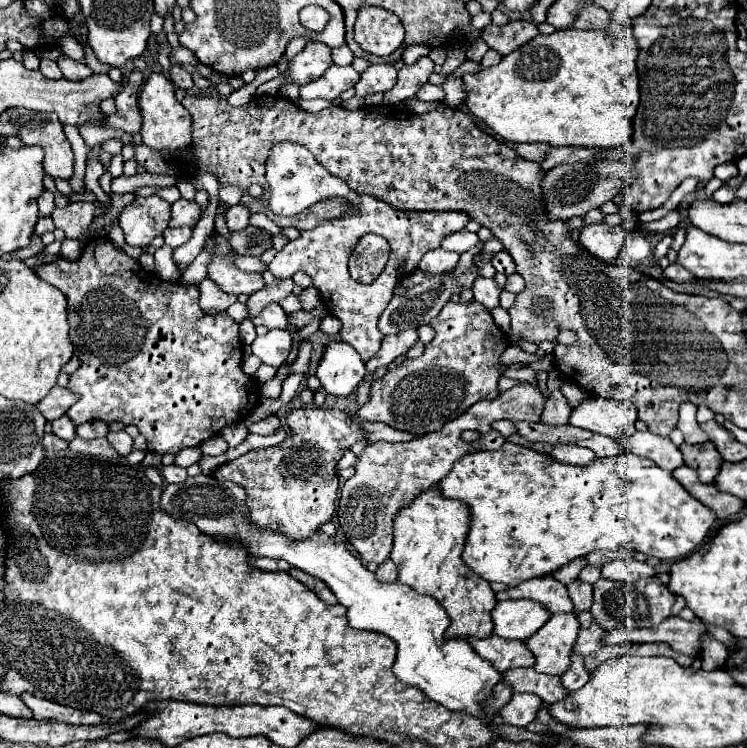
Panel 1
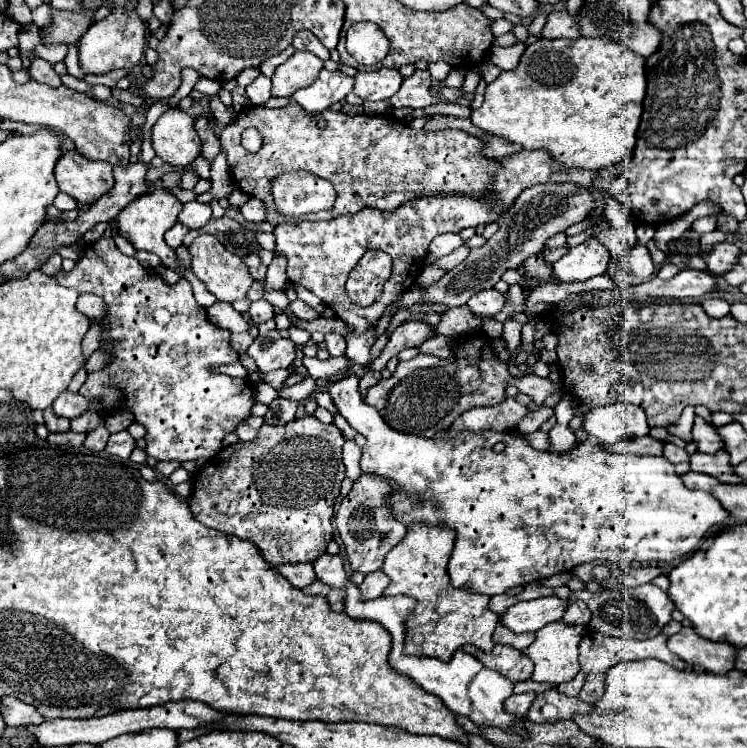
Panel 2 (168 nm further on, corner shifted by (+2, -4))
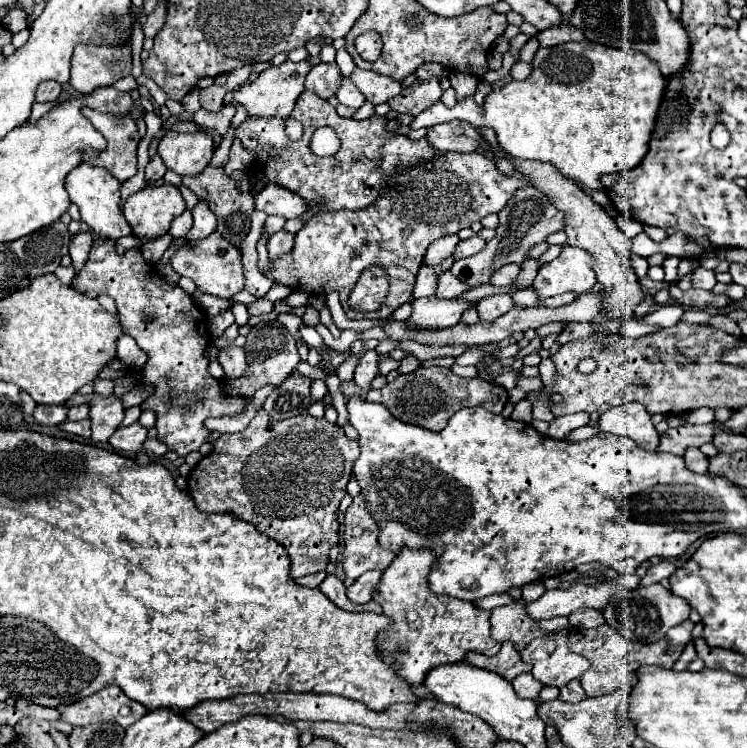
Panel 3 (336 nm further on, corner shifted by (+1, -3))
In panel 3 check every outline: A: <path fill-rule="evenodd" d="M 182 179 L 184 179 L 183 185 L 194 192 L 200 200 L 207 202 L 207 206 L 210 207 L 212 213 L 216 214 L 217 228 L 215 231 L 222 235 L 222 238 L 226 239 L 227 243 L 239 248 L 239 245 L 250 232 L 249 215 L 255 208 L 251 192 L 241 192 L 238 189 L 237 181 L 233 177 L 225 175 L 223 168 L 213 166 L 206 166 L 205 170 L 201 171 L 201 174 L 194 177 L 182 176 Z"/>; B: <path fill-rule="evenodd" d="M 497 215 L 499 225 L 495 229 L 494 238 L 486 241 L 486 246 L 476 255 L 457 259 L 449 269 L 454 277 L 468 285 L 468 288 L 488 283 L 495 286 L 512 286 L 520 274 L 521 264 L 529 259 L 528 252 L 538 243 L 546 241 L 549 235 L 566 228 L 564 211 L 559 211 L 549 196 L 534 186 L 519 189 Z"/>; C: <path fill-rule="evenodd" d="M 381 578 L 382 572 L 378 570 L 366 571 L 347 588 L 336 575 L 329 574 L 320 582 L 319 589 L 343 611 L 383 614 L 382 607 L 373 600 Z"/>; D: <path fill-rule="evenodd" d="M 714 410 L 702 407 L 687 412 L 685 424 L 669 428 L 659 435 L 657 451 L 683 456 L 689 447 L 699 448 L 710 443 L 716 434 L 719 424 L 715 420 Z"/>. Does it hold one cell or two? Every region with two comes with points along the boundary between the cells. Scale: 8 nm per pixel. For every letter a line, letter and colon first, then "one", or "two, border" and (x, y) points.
A: one
B: two, border (520, 265), (508, 263), (501, 266), (490, 276), (489, 282)
C: two, border (347, 588), (346, 595), (354, 602), (364, 603), (372, 600)
D: two, border (714, 421), (699, 424), (686, 423)

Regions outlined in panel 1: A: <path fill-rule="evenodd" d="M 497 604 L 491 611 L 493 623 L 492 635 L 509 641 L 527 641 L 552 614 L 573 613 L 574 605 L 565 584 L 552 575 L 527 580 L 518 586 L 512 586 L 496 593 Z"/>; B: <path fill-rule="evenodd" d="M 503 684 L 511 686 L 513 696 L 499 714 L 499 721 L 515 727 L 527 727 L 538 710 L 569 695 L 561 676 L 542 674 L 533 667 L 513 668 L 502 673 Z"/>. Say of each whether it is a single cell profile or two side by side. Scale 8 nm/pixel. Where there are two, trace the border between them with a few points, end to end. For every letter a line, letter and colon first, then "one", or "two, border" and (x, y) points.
A: two, border (497, 601), (519, 598), (533, 599), (551, 614)
B: two, border (514, 693), (532, 692), (542, 701), (544, 706)

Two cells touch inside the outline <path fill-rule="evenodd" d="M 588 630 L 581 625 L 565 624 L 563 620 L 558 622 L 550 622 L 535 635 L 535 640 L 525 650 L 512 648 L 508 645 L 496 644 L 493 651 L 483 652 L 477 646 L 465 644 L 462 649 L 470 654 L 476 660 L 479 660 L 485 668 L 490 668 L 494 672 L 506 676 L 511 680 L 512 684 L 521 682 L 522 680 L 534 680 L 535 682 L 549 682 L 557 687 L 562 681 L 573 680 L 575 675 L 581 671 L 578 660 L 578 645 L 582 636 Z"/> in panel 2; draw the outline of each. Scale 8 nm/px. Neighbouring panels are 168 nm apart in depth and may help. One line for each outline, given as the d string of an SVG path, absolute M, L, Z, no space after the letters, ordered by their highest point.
M562 619L558 622L550 622L544 628L540 628L533 643L522 650L523 654L534 664L531 680L541 683L549 682L554 687L562 684L562 681L569 682L569 680L573 680L575 675L581 671L578 660L578 645L587 631L584 626L565 624Z
M465 644L462 649L476 660L479 660L485 668L506 676L512 684L531 679L534 670L533 662L523 654L522 650L508 645L496 644L493 651L483 652L477 646Z

